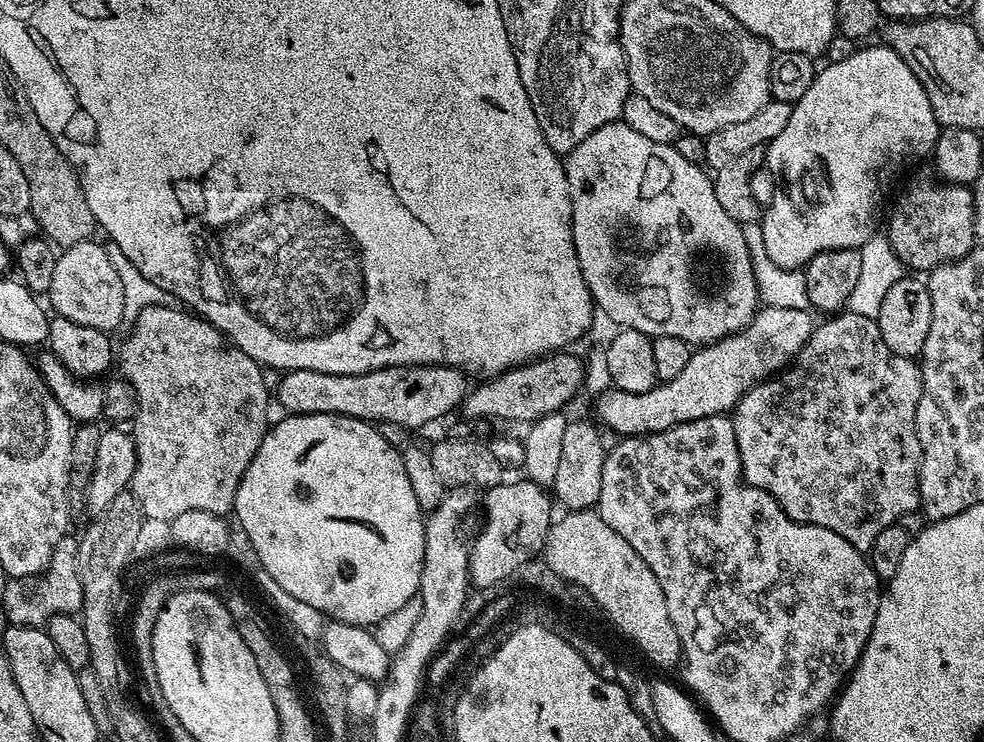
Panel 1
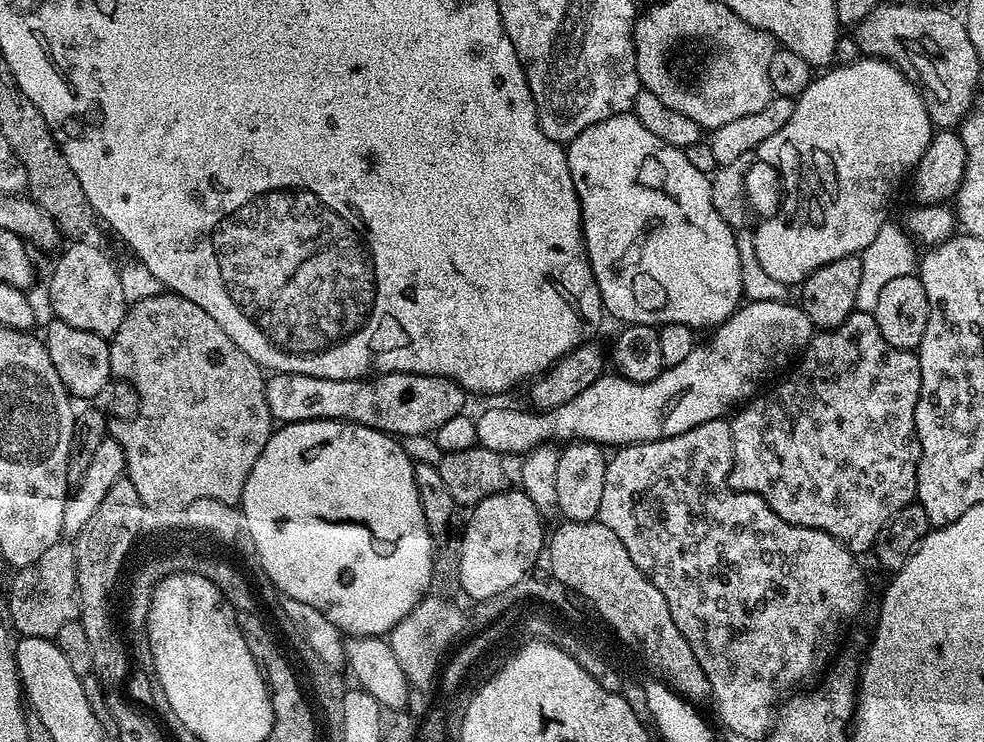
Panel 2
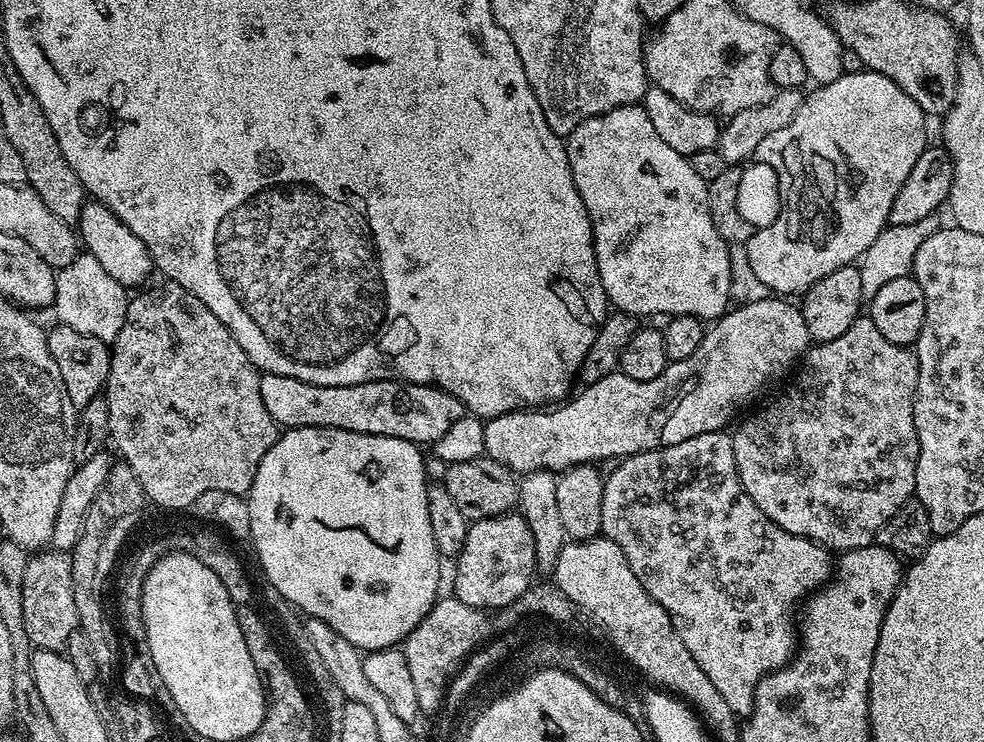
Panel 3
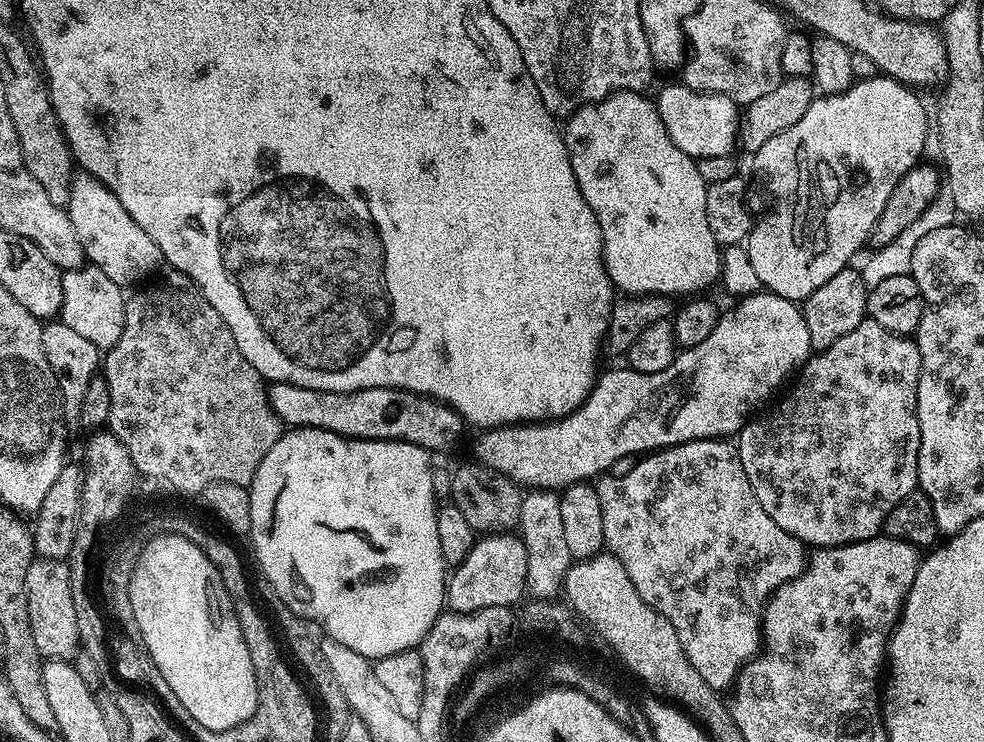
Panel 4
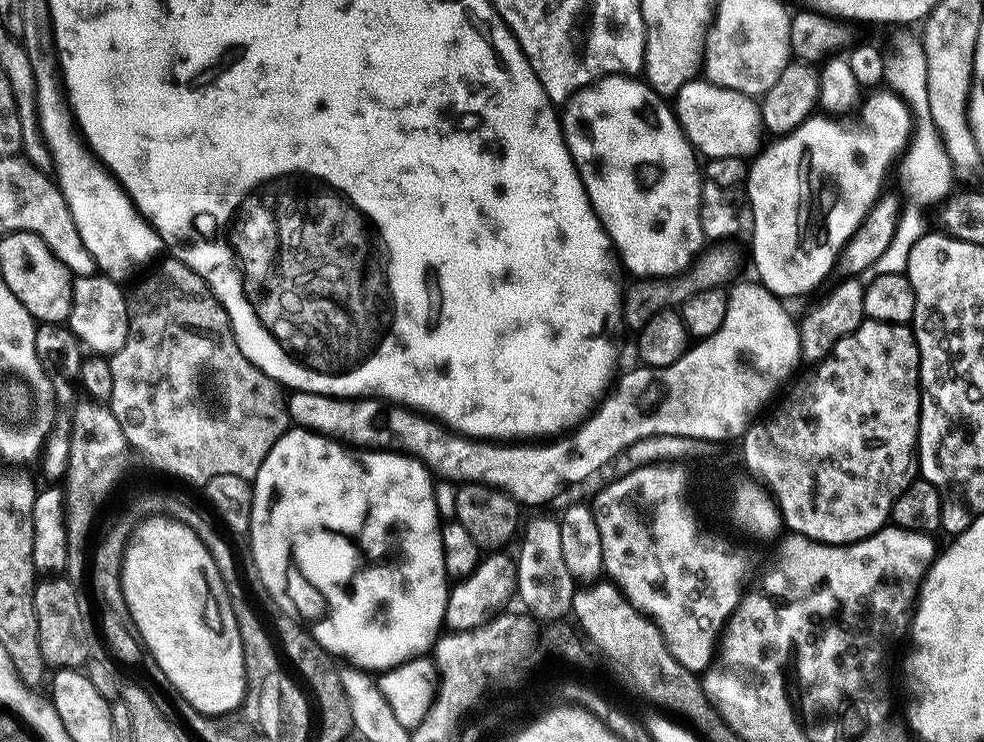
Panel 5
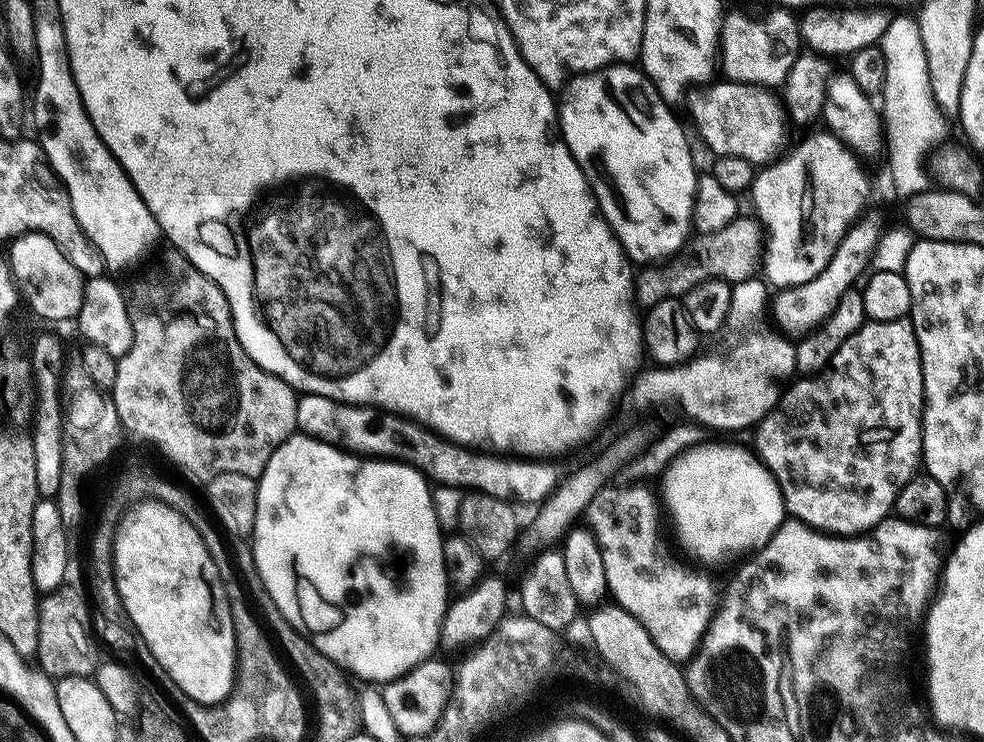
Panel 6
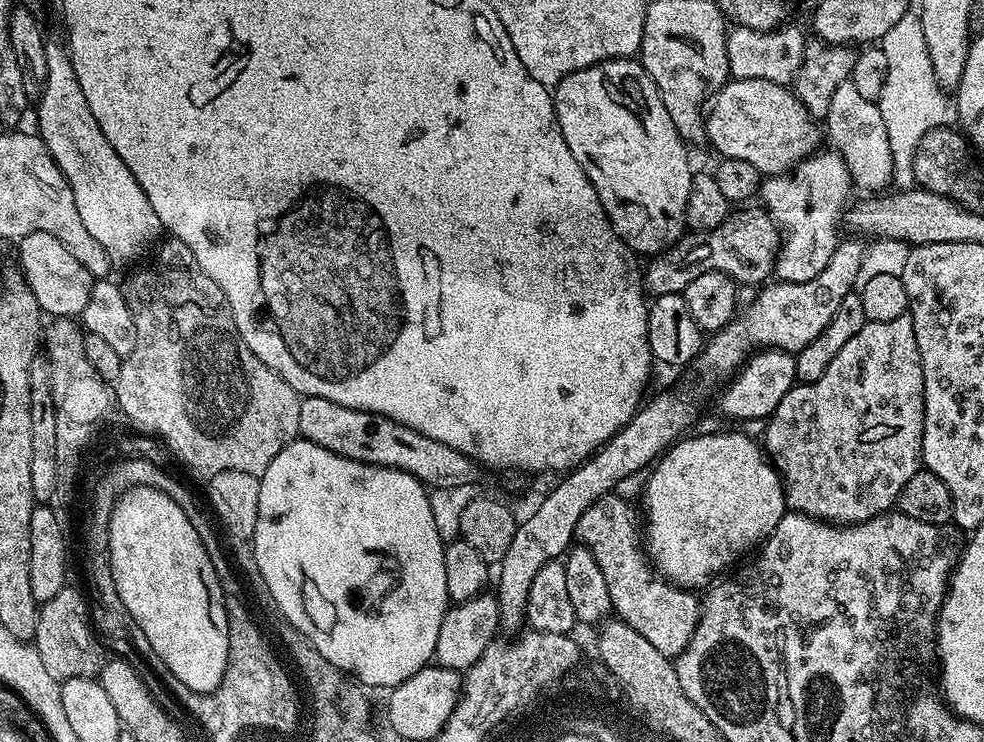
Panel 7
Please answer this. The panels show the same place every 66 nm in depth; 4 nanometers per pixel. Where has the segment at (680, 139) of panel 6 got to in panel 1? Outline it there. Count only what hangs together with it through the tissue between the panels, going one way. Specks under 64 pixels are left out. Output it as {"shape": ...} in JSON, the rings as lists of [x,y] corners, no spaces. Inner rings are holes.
{"shape":[[[623,122],[607,124],[594,134],[582,138],[572,152],[567,153],[564,160],[566,178],[570,182],[570,198],[572,199],[572,233],[574,234],[574,250],[578,258],[578,266],[582,270],[582,278],[586,278],[586,286],[592,295],[593,305],[600,308],[620,328],[633,328],[642,334],[651,336],[669,336],[682,338],[689,346],[713,344],[735,332],[743,332],[750,321],[756,316],[762,301],[758,294],[758,286],[754,278],[754,266],[750,262],[750,240],[745,236],[741,224],[734,222],[722,206],[718,206],[718,194],[714,194],[714,180],[701,165],[686,162],[682,154],[678,154],[675,146],[662,142],[650,142],[642,134],[630,130]]]}

